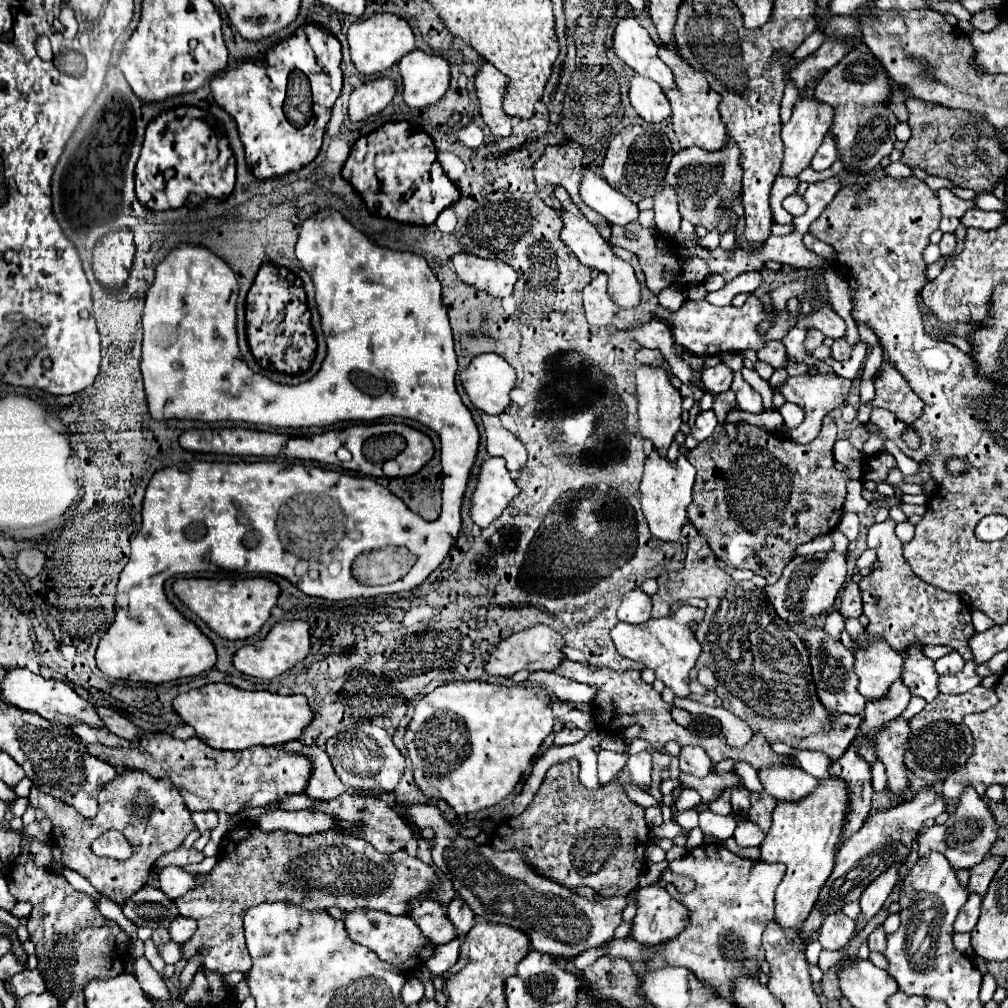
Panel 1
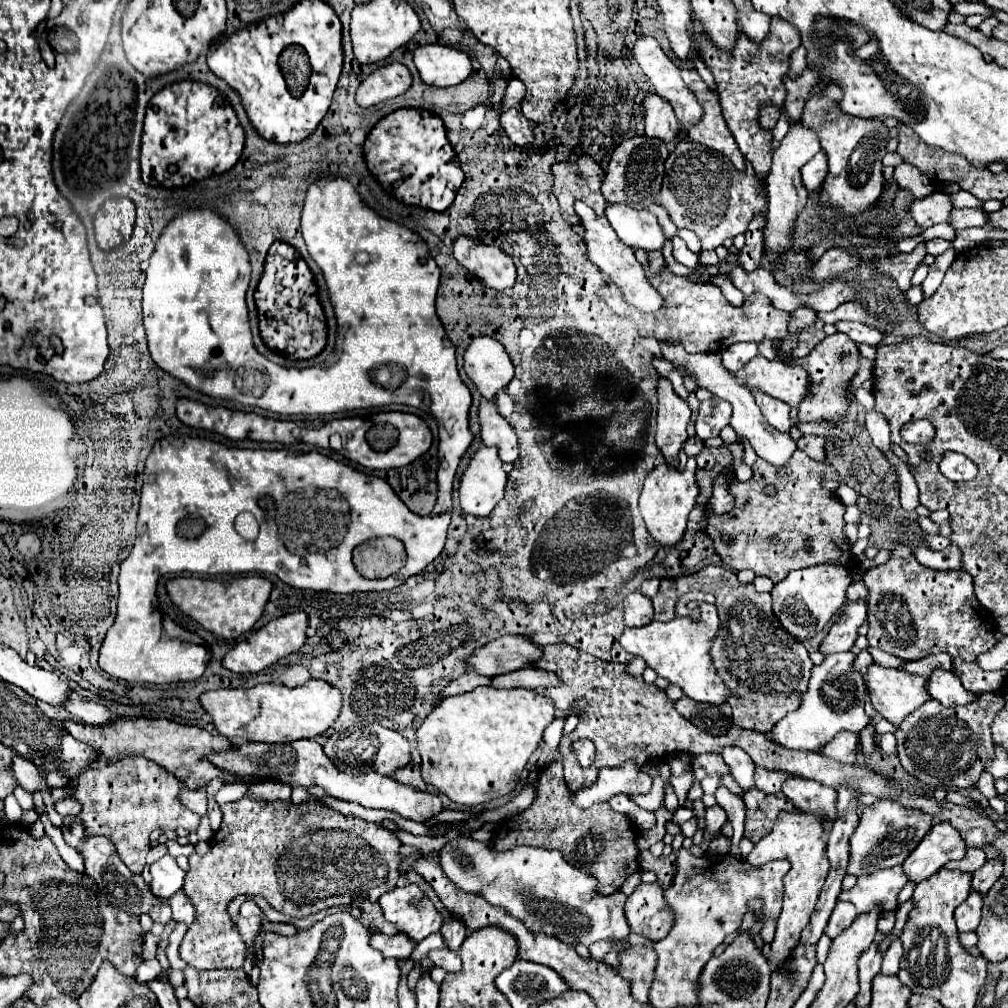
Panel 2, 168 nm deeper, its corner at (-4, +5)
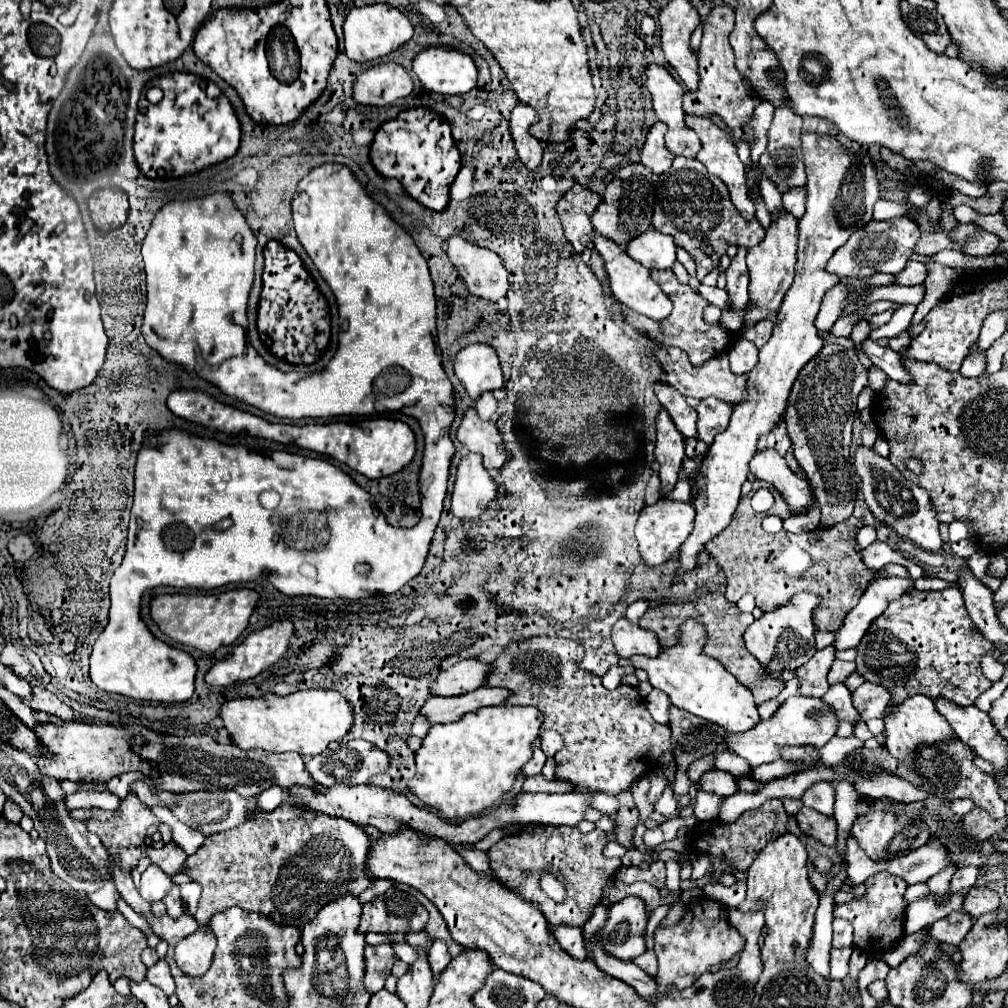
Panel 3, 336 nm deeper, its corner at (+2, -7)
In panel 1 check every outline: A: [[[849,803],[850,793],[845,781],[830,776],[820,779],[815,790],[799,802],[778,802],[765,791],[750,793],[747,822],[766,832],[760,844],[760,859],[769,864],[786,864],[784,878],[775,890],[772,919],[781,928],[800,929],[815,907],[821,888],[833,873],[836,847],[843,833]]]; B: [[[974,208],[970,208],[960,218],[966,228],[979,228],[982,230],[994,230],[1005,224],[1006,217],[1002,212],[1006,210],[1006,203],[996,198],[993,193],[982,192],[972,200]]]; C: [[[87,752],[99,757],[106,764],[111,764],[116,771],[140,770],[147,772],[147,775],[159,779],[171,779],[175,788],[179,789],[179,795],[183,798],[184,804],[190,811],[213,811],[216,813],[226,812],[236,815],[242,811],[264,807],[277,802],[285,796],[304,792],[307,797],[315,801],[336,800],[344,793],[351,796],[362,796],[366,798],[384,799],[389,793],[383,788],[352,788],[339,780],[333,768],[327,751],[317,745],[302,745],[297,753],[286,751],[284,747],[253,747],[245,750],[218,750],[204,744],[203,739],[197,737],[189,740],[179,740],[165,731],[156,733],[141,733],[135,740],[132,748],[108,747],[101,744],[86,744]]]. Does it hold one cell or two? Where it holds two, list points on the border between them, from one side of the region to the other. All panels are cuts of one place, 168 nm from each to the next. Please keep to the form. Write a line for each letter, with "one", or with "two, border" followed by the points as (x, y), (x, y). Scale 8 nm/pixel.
A: two, border (778, 802), (771, 812), (771, 822), (766, 833)
B: two, border (974, 208), (988, 211), (1001, 212)
C: two, border (296, 753), (303, 755), (309, 761), (311, 768), (303, 791)

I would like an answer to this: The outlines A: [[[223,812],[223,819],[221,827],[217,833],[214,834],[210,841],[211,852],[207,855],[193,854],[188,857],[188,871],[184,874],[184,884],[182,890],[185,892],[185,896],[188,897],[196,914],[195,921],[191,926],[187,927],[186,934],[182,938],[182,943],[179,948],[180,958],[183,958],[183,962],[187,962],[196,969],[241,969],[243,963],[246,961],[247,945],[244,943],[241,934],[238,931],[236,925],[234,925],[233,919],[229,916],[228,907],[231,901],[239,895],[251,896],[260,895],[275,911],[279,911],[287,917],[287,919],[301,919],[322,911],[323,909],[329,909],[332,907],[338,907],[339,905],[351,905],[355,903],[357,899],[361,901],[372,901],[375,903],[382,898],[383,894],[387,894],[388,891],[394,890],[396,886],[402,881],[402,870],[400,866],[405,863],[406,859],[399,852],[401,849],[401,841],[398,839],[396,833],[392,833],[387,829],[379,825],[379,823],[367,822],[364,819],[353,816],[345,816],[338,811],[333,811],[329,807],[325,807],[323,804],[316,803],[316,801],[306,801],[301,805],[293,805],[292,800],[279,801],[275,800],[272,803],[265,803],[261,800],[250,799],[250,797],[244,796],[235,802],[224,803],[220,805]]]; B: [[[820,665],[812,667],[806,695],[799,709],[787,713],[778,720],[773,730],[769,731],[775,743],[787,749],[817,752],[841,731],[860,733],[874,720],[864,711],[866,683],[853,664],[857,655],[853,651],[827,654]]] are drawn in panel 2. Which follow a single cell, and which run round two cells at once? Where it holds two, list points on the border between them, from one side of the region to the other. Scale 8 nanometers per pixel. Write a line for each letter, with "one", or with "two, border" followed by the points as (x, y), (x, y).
A: one
B: one

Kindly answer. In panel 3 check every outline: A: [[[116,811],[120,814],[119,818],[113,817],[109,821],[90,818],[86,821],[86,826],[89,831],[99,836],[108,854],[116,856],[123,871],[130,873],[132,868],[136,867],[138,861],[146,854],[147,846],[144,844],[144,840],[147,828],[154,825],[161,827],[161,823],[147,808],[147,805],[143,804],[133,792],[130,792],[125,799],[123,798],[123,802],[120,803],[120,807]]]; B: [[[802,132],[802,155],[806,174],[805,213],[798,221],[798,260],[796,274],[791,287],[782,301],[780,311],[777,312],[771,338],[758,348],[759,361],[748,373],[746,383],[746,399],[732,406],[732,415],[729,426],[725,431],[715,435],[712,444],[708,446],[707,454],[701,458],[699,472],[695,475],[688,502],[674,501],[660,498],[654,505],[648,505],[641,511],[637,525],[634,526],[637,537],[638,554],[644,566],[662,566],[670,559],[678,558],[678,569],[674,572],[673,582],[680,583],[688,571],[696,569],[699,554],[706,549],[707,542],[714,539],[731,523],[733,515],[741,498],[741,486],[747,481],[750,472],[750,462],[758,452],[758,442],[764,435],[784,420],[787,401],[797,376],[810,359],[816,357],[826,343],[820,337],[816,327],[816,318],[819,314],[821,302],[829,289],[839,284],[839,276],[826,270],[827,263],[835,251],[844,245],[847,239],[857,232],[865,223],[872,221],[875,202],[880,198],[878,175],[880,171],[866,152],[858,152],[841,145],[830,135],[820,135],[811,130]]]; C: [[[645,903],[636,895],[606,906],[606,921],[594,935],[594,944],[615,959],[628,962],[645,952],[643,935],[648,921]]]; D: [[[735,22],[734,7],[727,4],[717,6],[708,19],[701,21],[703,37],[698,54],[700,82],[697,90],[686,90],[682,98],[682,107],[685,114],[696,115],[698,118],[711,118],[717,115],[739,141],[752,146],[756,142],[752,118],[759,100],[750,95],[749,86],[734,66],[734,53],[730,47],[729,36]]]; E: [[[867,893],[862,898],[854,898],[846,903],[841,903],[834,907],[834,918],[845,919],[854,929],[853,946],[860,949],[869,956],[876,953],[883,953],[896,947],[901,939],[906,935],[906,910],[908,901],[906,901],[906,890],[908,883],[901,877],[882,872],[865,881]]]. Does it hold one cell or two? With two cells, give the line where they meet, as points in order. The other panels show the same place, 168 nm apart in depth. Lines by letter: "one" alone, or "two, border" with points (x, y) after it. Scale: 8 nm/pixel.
A: one
B: two, border (689, 501), (693, 510), (693, 527), (688, 537), (680, 545), (677, 556)
C: one
D: one
E: one

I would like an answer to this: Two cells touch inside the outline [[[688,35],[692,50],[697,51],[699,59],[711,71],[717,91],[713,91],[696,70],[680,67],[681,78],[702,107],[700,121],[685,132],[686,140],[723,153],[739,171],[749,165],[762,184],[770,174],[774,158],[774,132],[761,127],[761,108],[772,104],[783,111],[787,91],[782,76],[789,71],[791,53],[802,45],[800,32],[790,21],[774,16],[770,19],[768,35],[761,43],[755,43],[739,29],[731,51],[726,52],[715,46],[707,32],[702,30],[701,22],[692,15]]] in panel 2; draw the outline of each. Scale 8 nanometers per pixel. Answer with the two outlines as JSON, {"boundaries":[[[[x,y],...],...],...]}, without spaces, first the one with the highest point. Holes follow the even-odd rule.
{"boundaries":[[[[692,15],[688,35],[692,50],[697,51],[699,59],[705,63],[715,79],[727,128],[731,130],[736,146],[742,151],[747,165],[755,171],[756,178],[762,184],[770,174],[774,158],[774,132],[761,127],[761,108],[772,104],[783,111],[787,91],[782,76],[789,71],[791,53],[802,45],[800,32],[790,21],[774,16],[770,19],[768,35],[761,43],[755,43],[739,29],[731,51],[726,52],[715,46],[707,32],[702,30],[701,22]]],[[[680,67],[680,75],[702,107],[700,121],[685,132],[686,140],[694,142],[696,146],[701,143],[723,153],[725,157],[729,157],[727,161],[730,164],[734,164],[739,171],[743,170],[747,162],[739,146],[736,146],[731,130],[727,128],[717,91],[713,91],[696,70]]]]}

